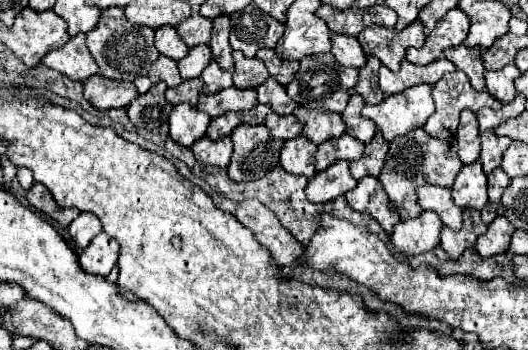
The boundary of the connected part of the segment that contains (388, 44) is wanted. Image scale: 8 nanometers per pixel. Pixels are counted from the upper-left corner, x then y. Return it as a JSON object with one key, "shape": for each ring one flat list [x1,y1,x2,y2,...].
{"shape":[[419,20,409,24,405,30,395,32,393,28,371,26,359,34,359,42,367,56,375,56,387,66,389,70,399,70,401,60,405,58,405,50,415,46,423,46,425,42,425,28]]}

